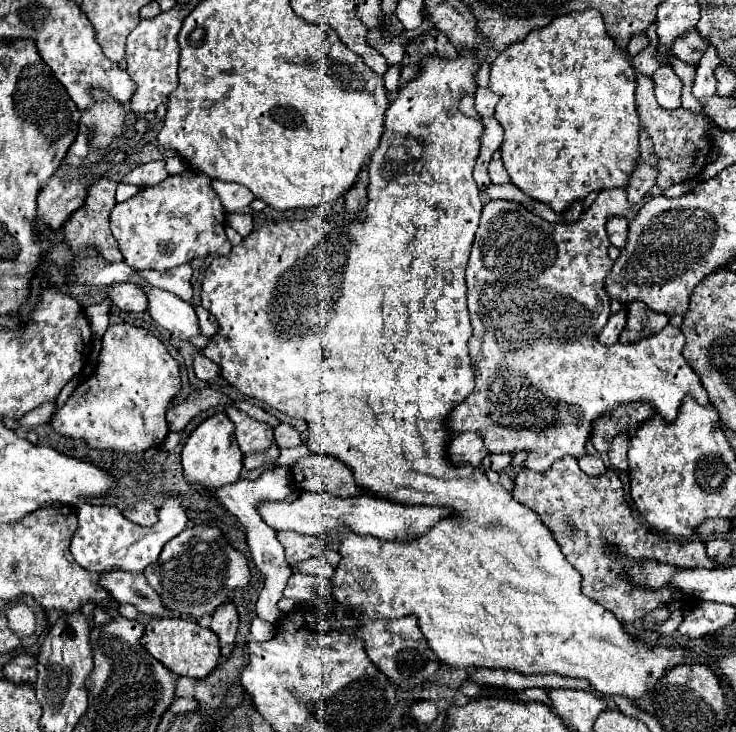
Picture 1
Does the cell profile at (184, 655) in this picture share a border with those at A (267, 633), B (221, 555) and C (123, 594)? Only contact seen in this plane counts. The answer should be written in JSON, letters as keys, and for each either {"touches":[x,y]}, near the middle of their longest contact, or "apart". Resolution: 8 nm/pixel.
{"A":"apart","B":{"touches":[186,616]},"C":{"touches":[165,617]}}

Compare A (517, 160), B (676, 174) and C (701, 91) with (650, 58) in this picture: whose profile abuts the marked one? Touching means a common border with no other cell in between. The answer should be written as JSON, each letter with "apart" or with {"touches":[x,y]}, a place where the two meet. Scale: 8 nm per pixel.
{"A":{"touches":[633,66]},"B":{"touches":[643,75]},"C":"apart"}

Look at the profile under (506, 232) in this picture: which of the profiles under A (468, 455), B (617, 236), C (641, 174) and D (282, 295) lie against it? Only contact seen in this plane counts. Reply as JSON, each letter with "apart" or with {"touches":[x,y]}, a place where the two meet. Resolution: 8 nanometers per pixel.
{"A":{"touches":[478,435]},"B":{"touches":[606,222]},"C":{"touches":[628,200]},"D":{"touches":[470,323]}}

